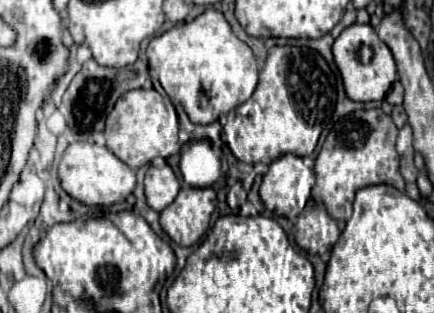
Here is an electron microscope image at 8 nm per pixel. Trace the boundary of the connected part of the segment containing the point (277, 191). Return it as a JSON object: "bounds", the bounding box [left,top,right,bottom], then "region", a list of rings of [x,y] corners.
{"bounds":[259,154,315,220],"region":[[[283,154],[269,166],[269,172],[263,176],[259,196],[265,208],[276,216],[283,216],[289,220],[296,219],[310,198],[311,190],[315,185],[314,160],[309,156],[301,158],[293,154]]]}

